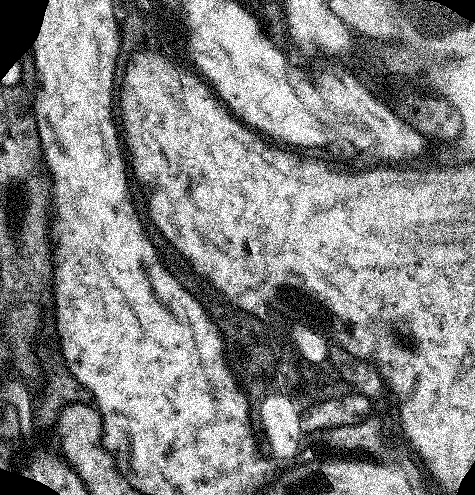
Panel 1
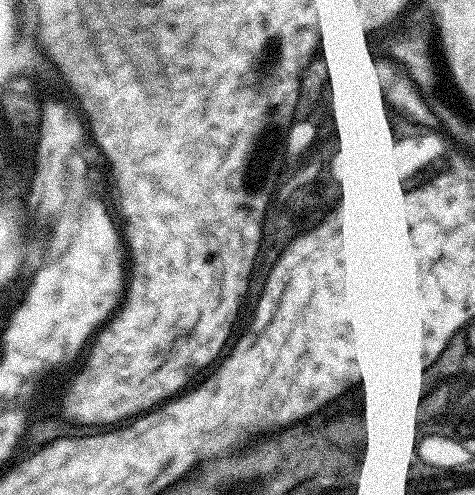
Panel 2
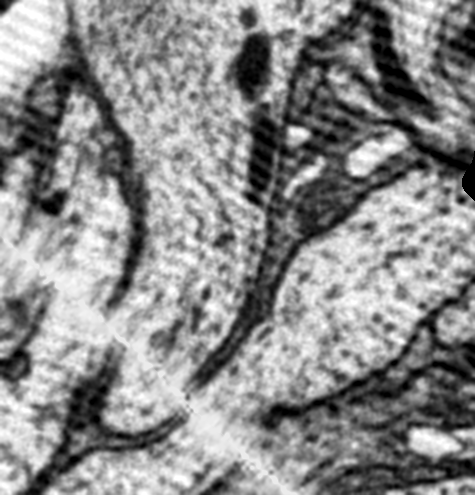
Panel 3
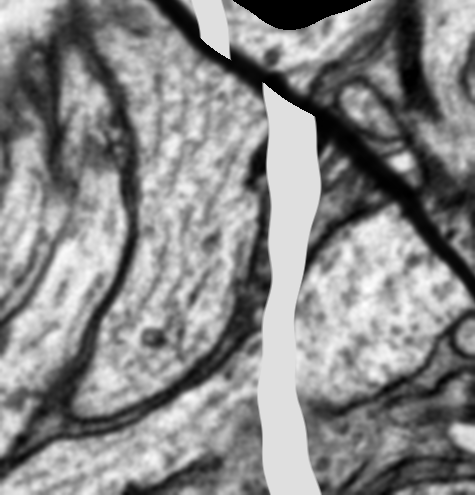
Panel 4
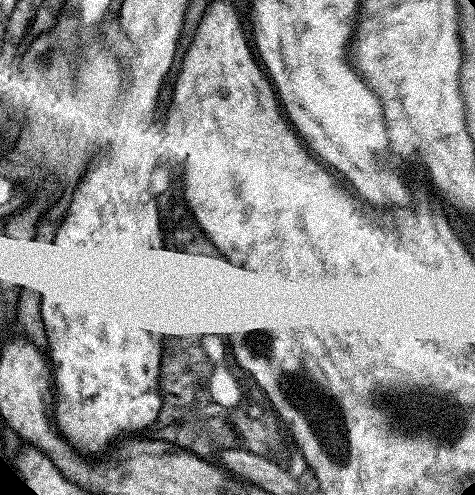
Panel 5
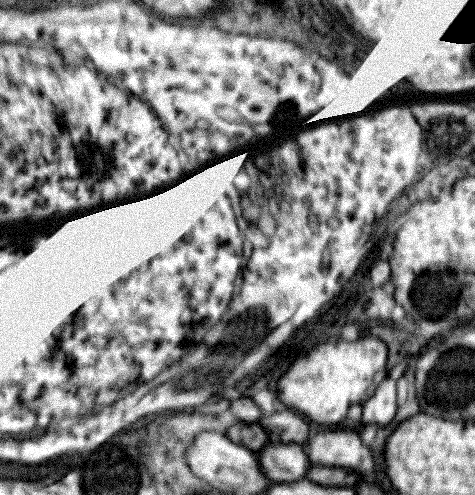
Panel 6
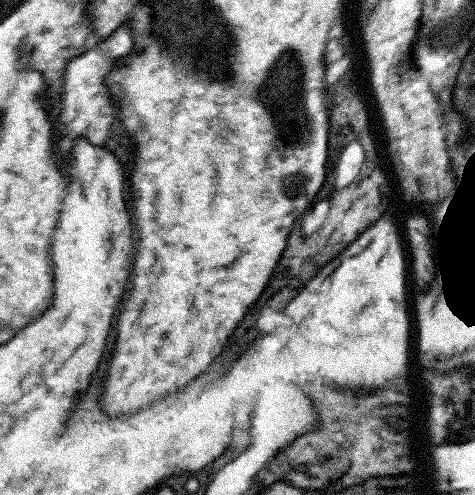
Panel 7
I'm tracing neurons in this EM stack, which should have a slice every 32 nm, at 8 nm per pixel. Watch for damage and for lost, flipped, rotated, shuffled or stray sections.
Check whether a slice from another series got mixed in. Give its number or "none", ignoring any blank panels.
6

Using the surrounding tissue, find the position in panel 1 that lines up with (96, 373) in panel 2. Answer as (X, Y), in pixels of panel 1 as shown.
(176, 98)

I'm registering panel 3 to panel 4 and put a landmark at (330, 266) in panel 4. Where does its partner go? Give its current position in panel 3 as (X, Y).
(308, 273)

